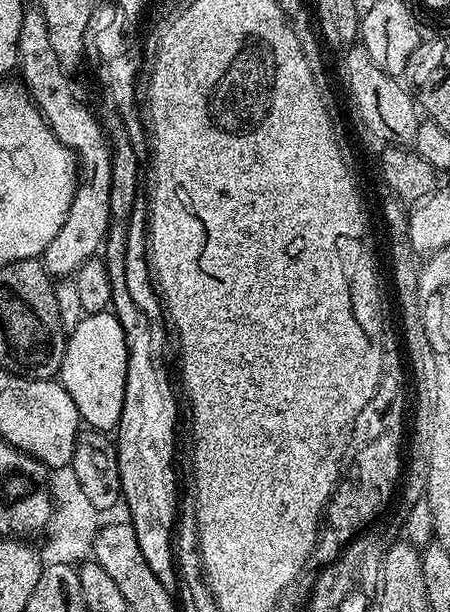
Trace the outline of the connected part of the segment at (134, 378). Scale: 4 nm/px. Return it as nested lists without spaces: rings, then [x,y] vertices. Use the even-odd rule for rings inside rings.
[[[134,361],[128,363],[134,367],[127,371],[126,391],[124,392],[122,415],[116,428],[116,462],[119,463],[120,492],[124,507],[127,507],[130,515],[129,522],[134,527],[138,537],[138,547],[150,566],[150,571],[157,576],[158,581],[170,594],[175,594],[178,589],[178,573],[172,540],[176,527],[176,480],[178,471],[174,460],[174,445],[176,443],[176,415],[178,409],[172,391],[170,373],[160,373],[163,364],[154,367],[150,361]]]

